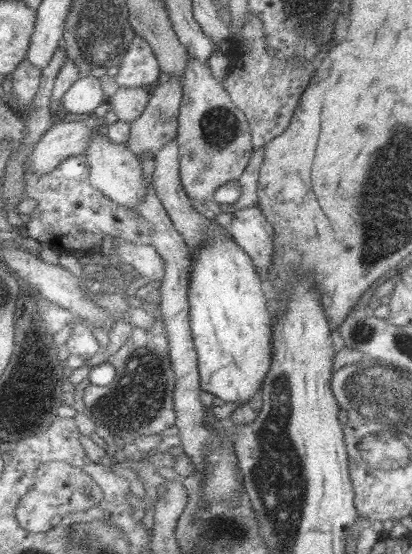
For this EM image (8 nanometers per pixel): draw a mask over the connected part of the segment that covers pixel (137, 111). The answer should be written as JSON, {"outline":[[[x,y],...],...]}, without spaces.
{"outline":[[[121,87],[111,98],[110,106],[119,115],[120,120],[135,122],[145,114],[152,101],[152,88],[125,88]]]}

